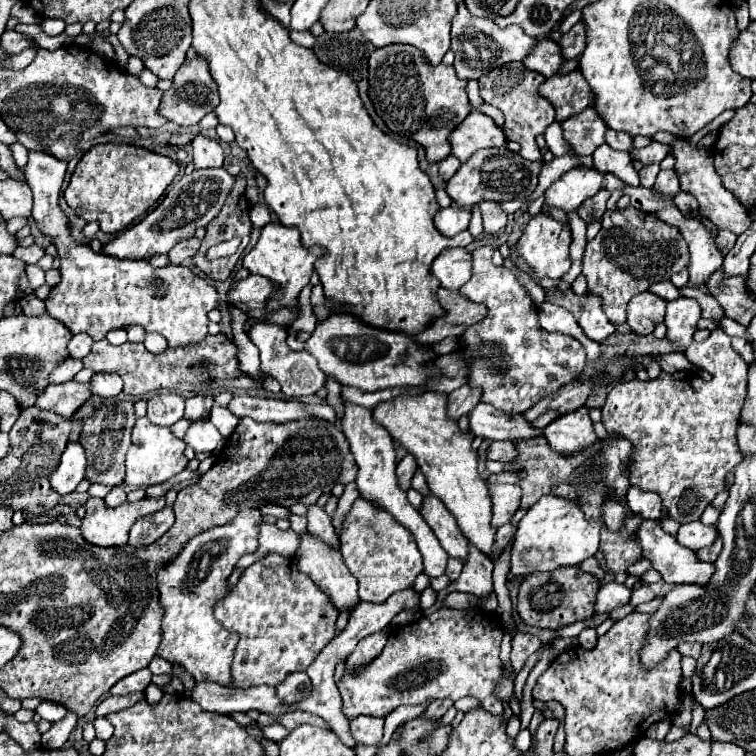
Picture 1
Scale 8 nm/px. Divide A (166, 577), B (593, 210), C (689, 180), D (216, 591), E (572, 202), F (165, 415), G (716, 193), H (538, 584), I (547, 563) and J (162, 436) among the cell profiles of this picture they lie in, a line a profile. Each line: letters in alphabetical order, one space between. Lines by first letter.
A D
B
C G
E
F
H
I
J

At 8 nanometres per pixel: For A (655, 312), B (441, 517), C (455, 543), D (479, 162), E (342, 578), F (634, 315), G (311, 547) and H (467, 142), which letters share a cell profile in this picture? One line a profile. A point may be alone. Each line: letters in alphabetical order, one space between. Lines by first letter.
A F
B C
D
E G
H

